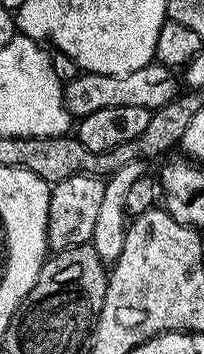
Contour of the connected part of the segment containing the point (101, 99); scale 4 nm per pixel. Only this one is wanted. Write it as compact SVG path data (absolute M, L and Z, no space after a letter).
M158 63L140 67L125 75L80 72L75 76L79 77L73 78L71 82L68 80L63 86L63 102L75 119L93 115L93 111L101 111L104 107L145 107L154 111L181 93L181 81L176 70Z

